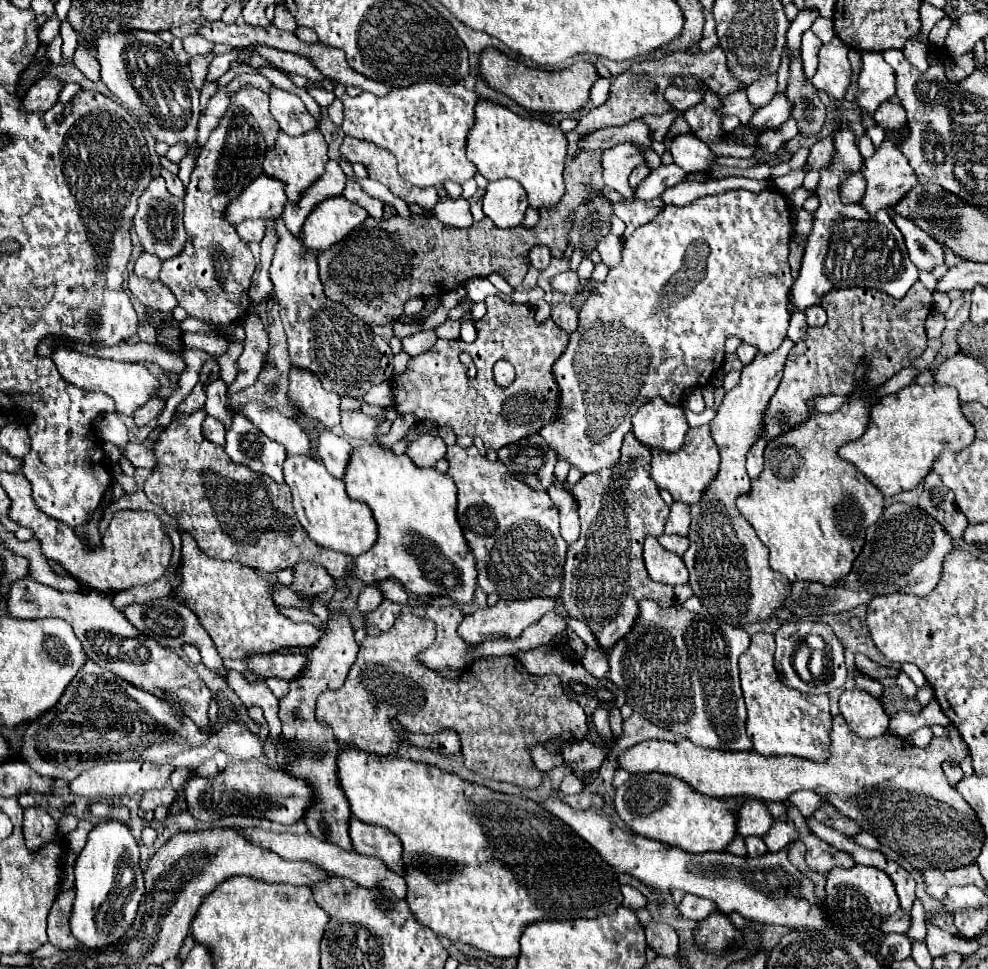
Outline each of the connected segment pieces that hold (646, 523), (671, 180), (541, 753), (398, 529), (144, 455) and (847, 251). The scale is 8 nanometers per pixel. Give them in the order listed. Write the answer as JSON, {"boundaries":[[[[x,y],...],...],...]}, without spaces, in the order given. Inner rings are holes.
{"boundaries":[[[[628,433],[620,451],[620,463],[616,467],[584,475],[576,486],[567,487],[578,503],[582,533],[580,539],[568,547],[562,581],[562,601],[570,617],[586,623],[604,649],[610,649],[620,637],[628,633],[628,629],[632,629],[632,621],[636,619],[636,603],[640,599],[654,599],[658,605],[672,605],[674,601],[674,587],[654,583],[648,577],[642,561],[642,545],[646,535],[662,535],[664,523],[670,513],[670,507],[658,493],[658,485],[650,477],[650,459],[650,447],[642,445],[634,437],[634,433]]],[[[674,163],[672,165],[660,165],[658,169],[650,171],[650,175],[634,189],[634,199],[638,199],[638,201],[656,199],[664,193],[664,189],[682,183],[684,177],[686,177],[686,173],[680,167],[676,167]]],[[[538,745],[538,747],[534,747],[530,753],[532,753],[532,759],[534,759],[536,767],[538,767],[540,771],[546,771],[546,773],[548,773],[550,769],[554,769],[554,767],[558,767],[558,765],[564,763],[560,749],[552,753],[552,751],[546,749],[544,745]]],[[[370,443],[370,445],[376,447],[362,445],[356,447],[360,451],[352,451],[348,459],[348,467],[342,477],[348,497],[366,503],[372,509],[374,519],[378,523],[378,539],[374,547],[354,557],[356,561],[354,577],[362,579],[366,585],[384,579],[396,579],[416,595],[450,595],[456,603],[470,603],[476,589],[476,569],[474,569],[474,557],[472,553],[468,553],[464,535],[460,535],[460,525],[456,519],[454,481],[448,475],[438,473],[436,469],[416,467],[406,453],[396,455],[392,453],[392,449],[380,447],[378,443]]],[[[126,443],[120,453],[134,465],[134,467],[146,467],[146,469],[152,469],[152,465],[156,463],[154,461],[154,451],[148,451],[144,445],[138,445],[138,443]]],[[[840,129],[836,133],[834,145],[834,169],[820,171],[820,185],[816,193],[820,207],[814,213],[816,229],[812,229],[812,237],[806,241],[800,277],[794,281],[788,303],[790,313],[806,311],[808,307],[818,305],[826,293],[846,287],[872,287],[888,293],[894,299],[902,299],[918,281],[918,269],[910,263],[904,237],[886,215],[888,211],[882,209],[880,215],[870,215],[862,205],[842,205],[838,183],[844,179],[844,173],[860,171],[862,157],[854,145],[854,135],[848,129]],[[876,261],[880,261],[880,267],[874,267]]]]}

